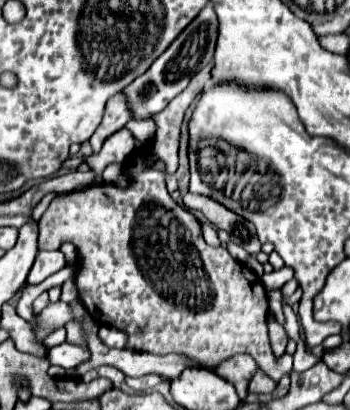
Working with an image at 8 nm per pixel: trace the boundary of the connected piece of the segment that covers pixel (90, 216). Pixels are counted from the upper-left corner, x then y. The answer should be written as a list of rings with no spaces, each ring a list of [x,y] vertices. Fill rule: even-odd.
[[[210,66],[202,68],[190,80],[184,92],[180,92],[162,112],[152,116],[156,122],[154,138],[124,164],[128,186],[102,184],[100,188],[100,184],[90,184],[82,190],[58,194],[40,218],[38,244],[40,250],[58,250],[64,242],[76,246],[78,272],[74,282],[78,288],[78,298],[98,324],[110,324],[128,334],[128,350],[158,356],[182,354],[208,370],[214,370],[220,362],[236,354],[248,354],[256,360],[262,372],[268,372],[268,376],[278,382],[292,370],[292,356],[284,352],[280,358],[276,358],[270,348],[266,328],[268,294],[264,284],[248,266],[236,262],[224,246],[208,246],[202,236],[202,222],[192,218],[190,210],[176,204],[166,190],[166,176],[172,176],[178,170],[178,144],[184,114],[208,82]],[[152,158],[162,160],[164,170],[156,170]]]

